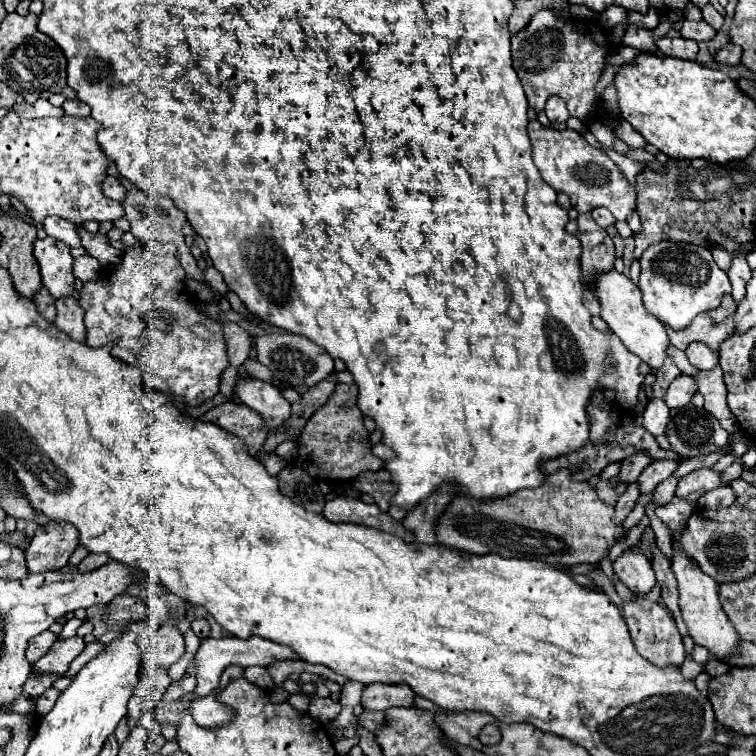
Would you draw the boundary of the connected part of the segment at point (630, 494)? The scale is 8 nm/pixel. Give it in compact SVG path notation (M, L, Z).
M636 481L628 483L628 489L624 491L624 495L620 495L620 499L616 503L616 519L620 519L620 521L626 519L626 515L634 509L634 505L638 501L638 495L640 495L638 483Z

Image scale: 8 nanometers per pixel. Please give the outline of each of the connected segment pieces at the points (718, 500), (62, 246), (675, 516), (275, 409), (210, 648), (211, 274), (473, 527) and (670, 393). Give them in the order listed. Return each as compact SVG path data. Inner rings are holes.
M730 485L706 491L698 499L698 507L702 507L702 509L720 509L720 507L728 507L732 503L734 503L734 491Z
M44 237L34 243L34 257L40 265L42 285L50 291L54 299L72 295L74 275L72 275L72 255L66 243Z
M674 497L664 507L656 507L656 515L670 527L672 533L676 533L684 527L684 523L692 515L692 511L694 511L694 503L690 503L686 499L680 499L680 497Z
M238 377L234 393L242 399L244 405L262 415L268 429L280 427L290 417L290 403L272 383L252 377Z
M206 637L206 639L202 639L202 643L200 643L200 647L198 647L198 651L194 653L194 659L192 659L192 665L196 667L196 679L198 679L196 693L200 697L208 695L218 685L218 679L228 665L240 665L240 667L260 665L260 667L266 667L266 665L270 665L272 661L278 661L278 659L298 659L298 655L290 647L272 643L272 641L262 639L262 637L250 637L250 639L240 639L240 637L212 639L212 637Z
M208 267L208 269L204 271L204 279L206 279L206 283L208 283L216 293L220 293L220 295L224 295L224 293L228 291L222 275L220 275L214 267Z
M560 469L554 475L548 475L546 481L536 489L522 489L504 499L480 503L468 497L456 497L440 517L436 525L436 535L440 543L476 555L496 553L500 557L536 559L556 569L572 567L580 563L600 563L618 541L626 539L622 523L614 521L614 507L604 503L588 481L574 481L568 469Z
M680 375L676 381L670 383L666 395L664 395L664 401L668 403L668 407L684 407L686 403L690 403L690 399L694 397L696 393L696 381L692 375Z

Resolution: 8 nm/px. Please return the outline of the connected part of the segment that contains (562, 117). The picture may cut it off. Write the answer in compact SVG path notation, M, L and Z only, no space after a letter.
M550 97L546 101L546 115L550 121L566 121L570 115L568 115L568 109L566 109L566 103L560 99L560 97Z

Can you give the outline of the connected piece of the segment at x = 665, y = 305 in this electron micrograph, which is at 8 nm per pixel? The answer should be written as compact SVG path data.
M654 243L640 257L640 291L644 295L644 307L650 315L660 319L670 329L686 329L692 319L702 311L712 311L720 305L720 299L730 293L728 275L714 263L710 249L690 243Z

